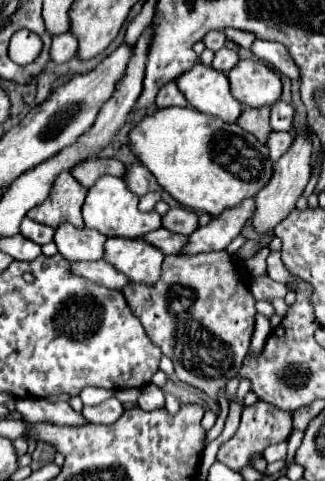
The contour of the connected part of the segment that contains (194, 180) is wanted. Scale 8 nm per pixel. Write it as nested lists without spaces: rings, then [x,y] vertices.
[[[167,107],[157,109],[151,115],[145,115],[131,131],[129,131],[129,149],[135,157],[145,165],[157,183],[183,207],[203,211],[209,215],[219,215],[227,207],[239,205],[247,197],[255,197],[263,185],[267,185],[271,177],[273,163],[269,159],[269,151],[263,143],[259,143],[251,133],[243,131],[235,123],[225,123],[217,117],[203,115],[197,109],[189,107]]]

